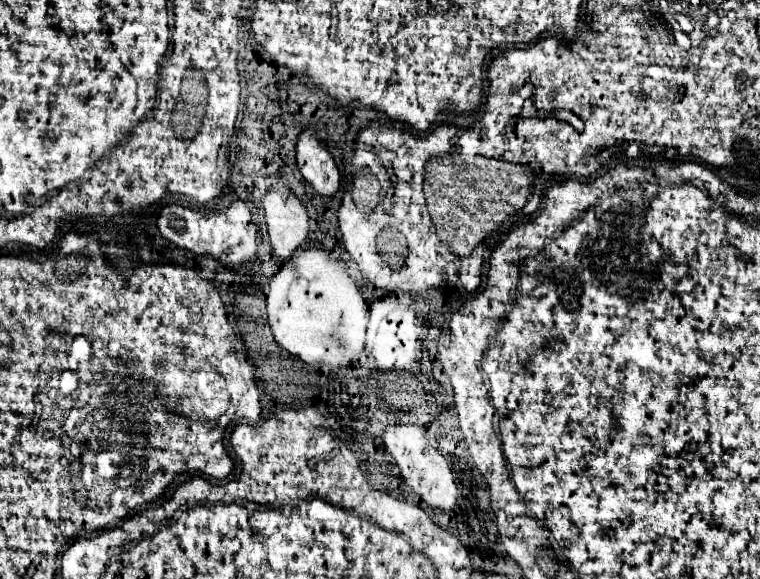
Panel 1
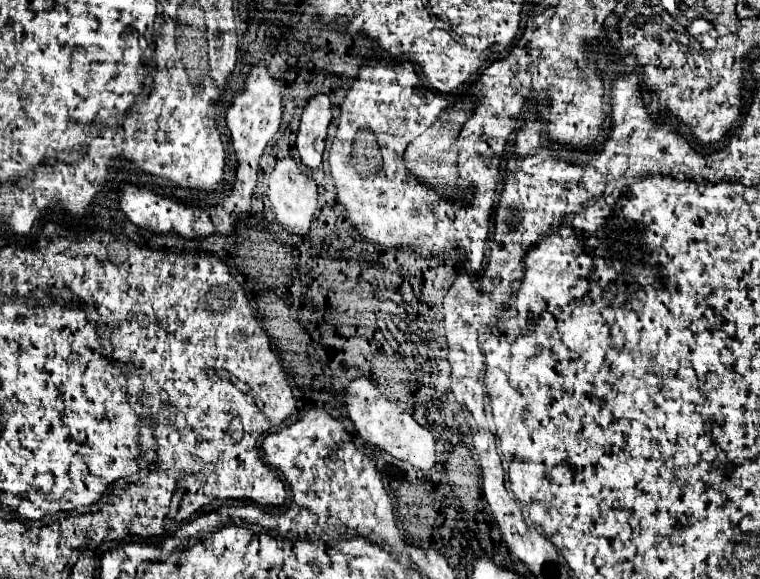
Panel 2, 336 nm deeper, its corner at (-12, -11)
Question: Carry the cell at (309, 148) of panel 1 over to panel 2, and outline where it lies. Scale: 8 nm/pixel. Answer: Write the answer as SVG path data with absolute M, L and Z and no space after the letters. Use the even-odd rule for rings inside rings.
M316 95L306 103L296 141L302 165L310 169L318 169L322 165L324 141L328 135L330 119L332 119L332 103L326 95Z

